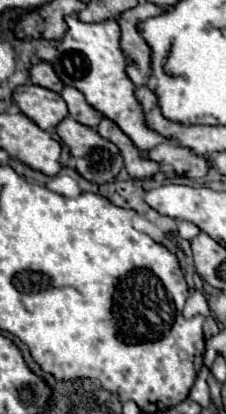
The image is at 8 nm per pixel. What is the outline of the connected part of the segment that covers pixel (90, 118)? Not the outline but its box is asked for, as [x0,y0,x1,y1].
[61,87,103,127]

